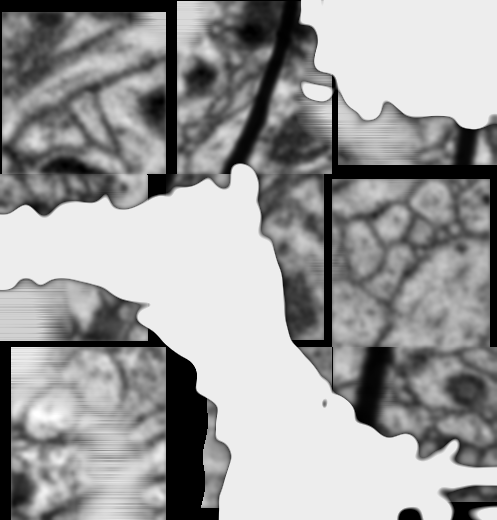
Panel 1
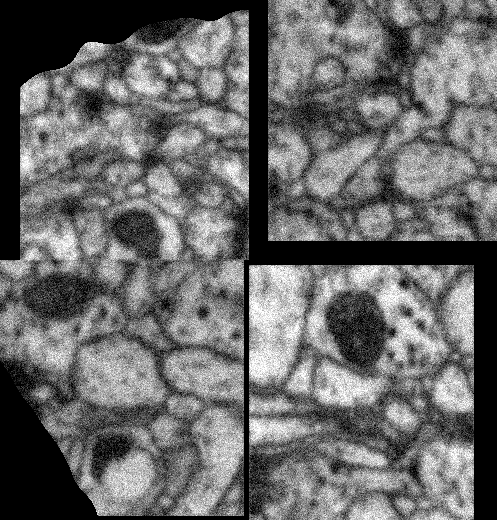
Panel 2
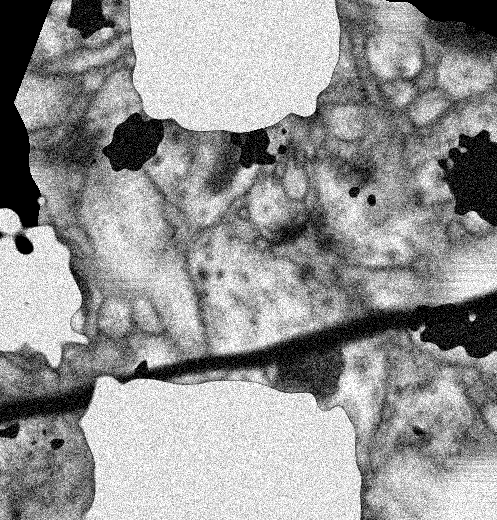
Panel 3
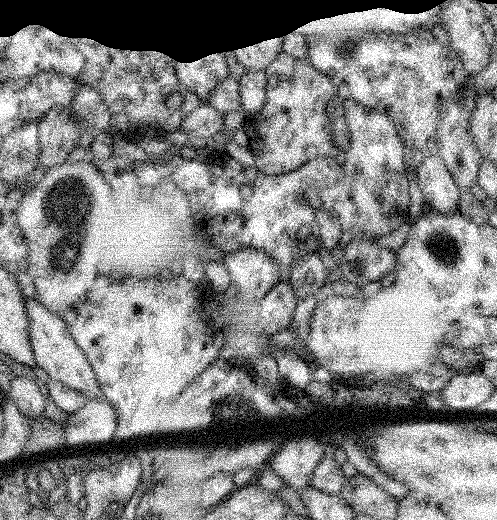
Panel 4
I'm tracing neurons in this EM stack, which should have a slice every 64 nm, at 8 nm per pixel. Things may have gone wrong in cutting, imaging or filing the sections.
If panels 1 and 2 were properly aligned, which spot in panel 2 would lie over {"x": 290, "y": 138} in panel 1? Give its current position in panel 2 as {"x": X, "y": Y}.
{"x": 81, "y": 304}

